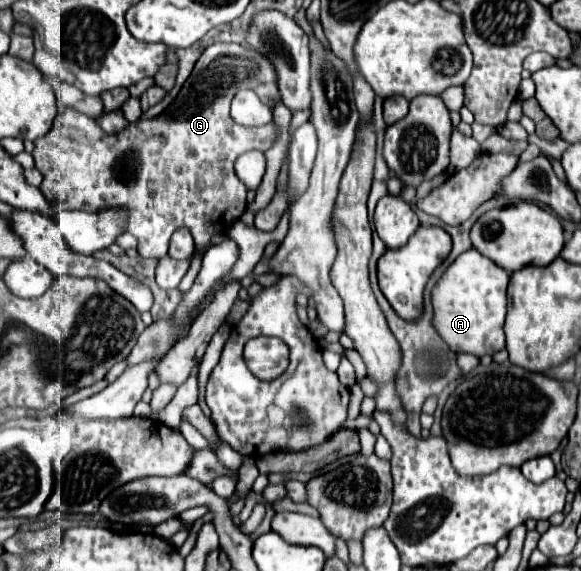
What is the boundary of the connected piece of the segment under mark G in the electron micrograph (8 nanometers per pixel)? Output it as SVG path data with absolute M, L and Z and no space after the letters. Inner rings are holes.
M217 42L203 50L173 104L151 120L141 118L133 124L127 124L127 128L121 132L109 134L93 118L87 118L71 106L63 106L53 122L51 132L35 140L33 158L37 170L43 174L43 182L39 186L43 196L59 210L77 208L85 212L103 212L109 208L125 208L125 232L137 238L137 252L143 258L161 258L157 266L159 288L177 288L189 268L189 260L179 262L165 258L173 232L187 228L191 236L199 240L199 244L207 244L215 232L227 232L233 224L231 216L241 216L247 208L247 188L235 176L233 162L247 150L271 148L277 136L273 122L267 126L239 126L237 122L231 122L229 106L235 92L241 88L253 88L265 102L269 102L269 106L273 106L275 98L279 98L279 90L275 86L275 70L263 56L255 54L255 50L251 50L247 44Z

